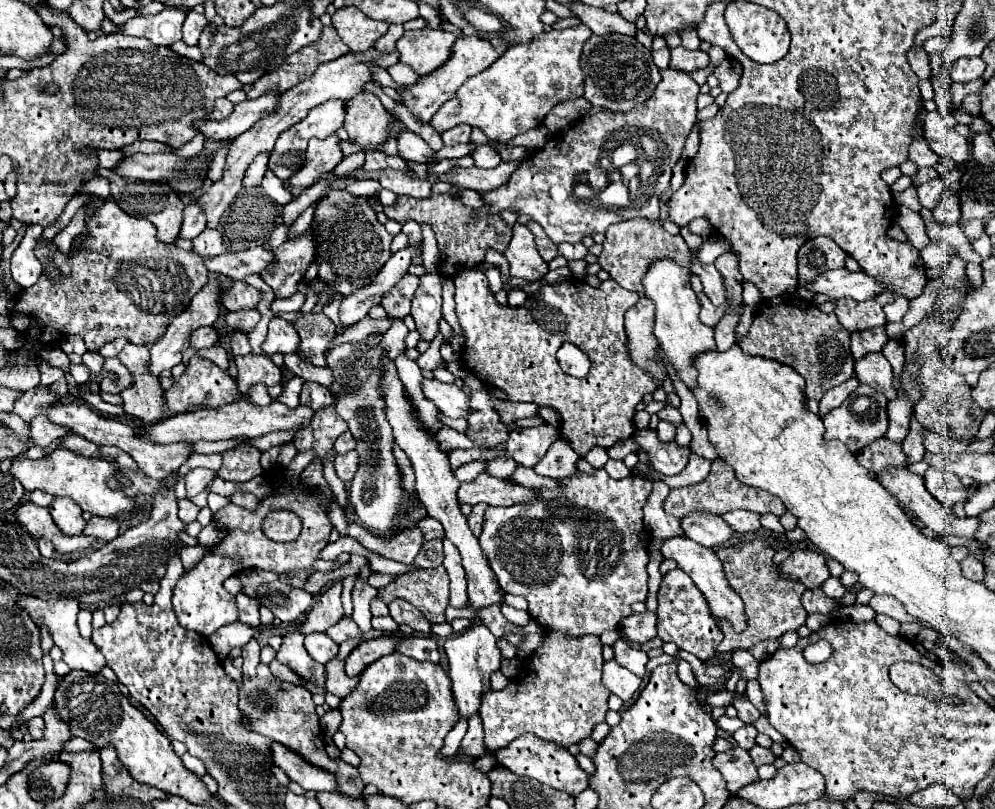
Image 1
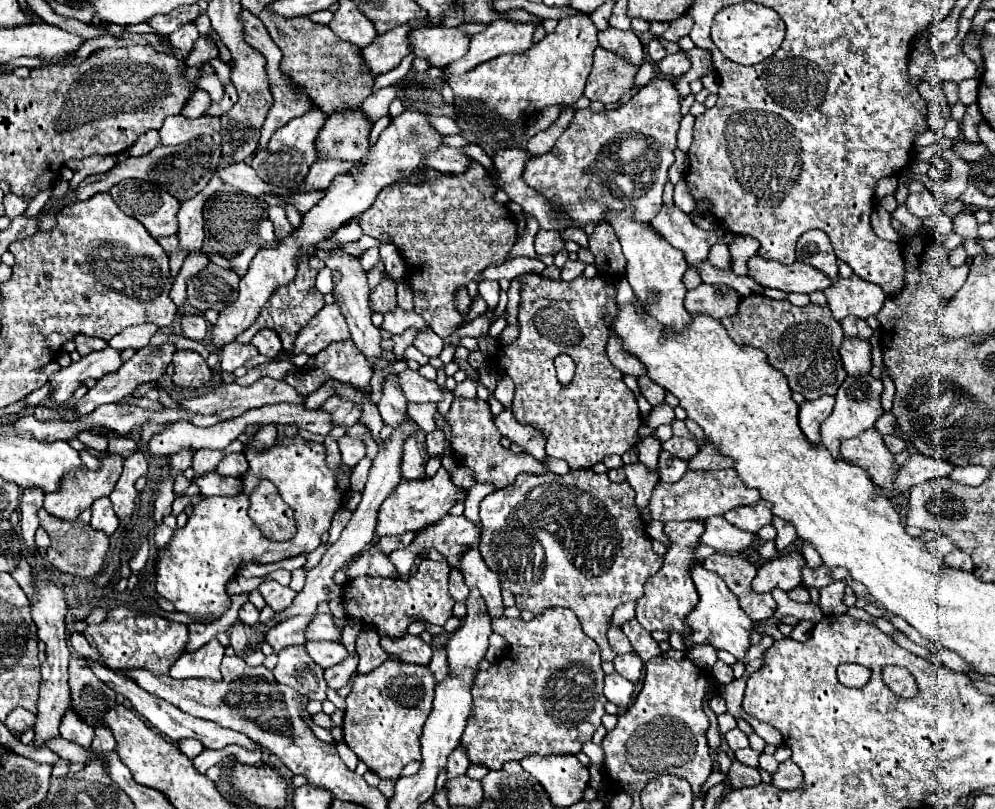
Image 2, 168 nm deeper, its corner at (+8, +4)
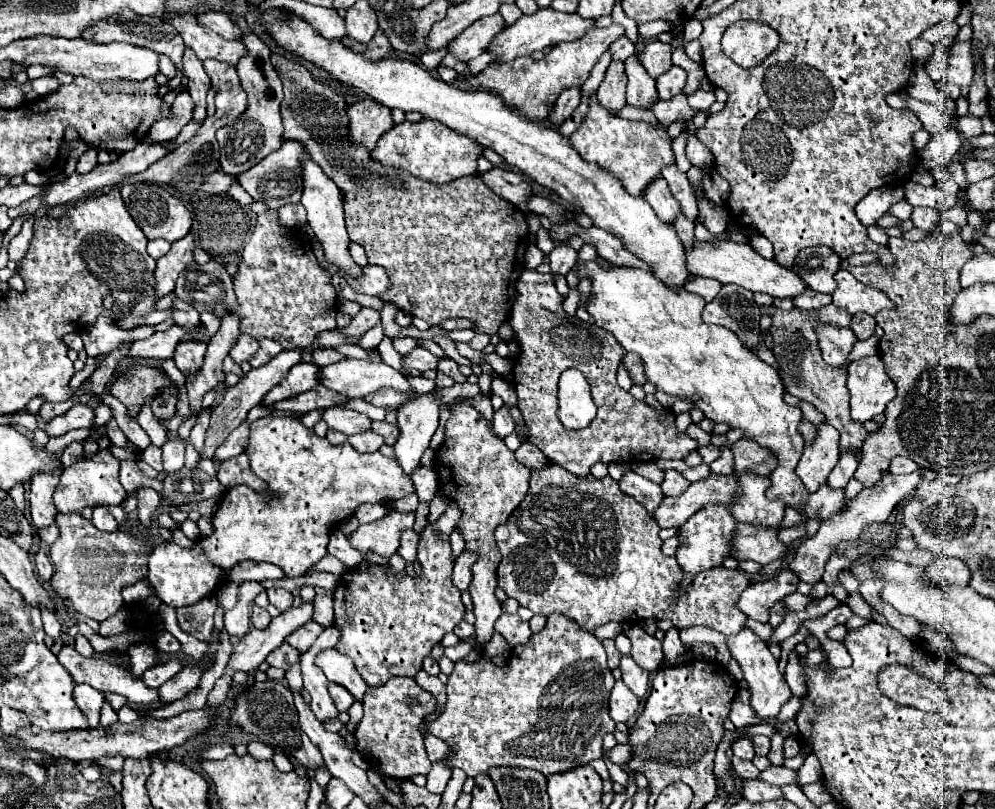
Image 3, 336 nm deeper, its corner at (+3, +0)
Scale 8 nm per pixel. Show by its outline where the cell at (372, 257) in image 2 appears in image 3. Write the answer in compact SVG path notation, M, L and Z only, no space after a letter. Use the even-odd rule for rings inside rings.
M367 264L365 266L365 278L361 278L361 286L353 286L361 294L371 294L371 296L381 296L391 288L391 280L385 272L383 266Z

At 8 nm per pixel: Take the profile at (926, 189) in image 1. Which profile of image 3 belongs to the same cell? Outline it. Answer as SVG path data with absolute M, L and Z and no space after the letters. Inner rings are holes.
M915 206L911 220L917 228L923 228L927 232L937 232L939 222L941 222L941 212L937 208L929 208L929 206Z

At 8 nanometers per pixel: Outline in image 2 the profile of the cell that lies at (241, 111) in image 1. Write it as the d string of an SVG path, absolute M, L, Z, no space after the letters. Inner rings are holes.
M178 114L178 116L170 116L158 134L164 146L176 146L204 134L214 134L214 132L220 132L218 116L202 116L196 120L190 120Z

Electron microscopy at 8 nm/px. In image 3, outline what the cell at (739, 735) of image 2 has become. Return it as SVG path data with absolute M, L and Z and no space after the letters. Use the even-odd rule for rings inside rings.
M737 738L737 740L733 742L731 750L733 750L733 754L735 754L737 758L751 760L751 758L755 756L755 750L753 750L753 742L751 742L751 738Z

